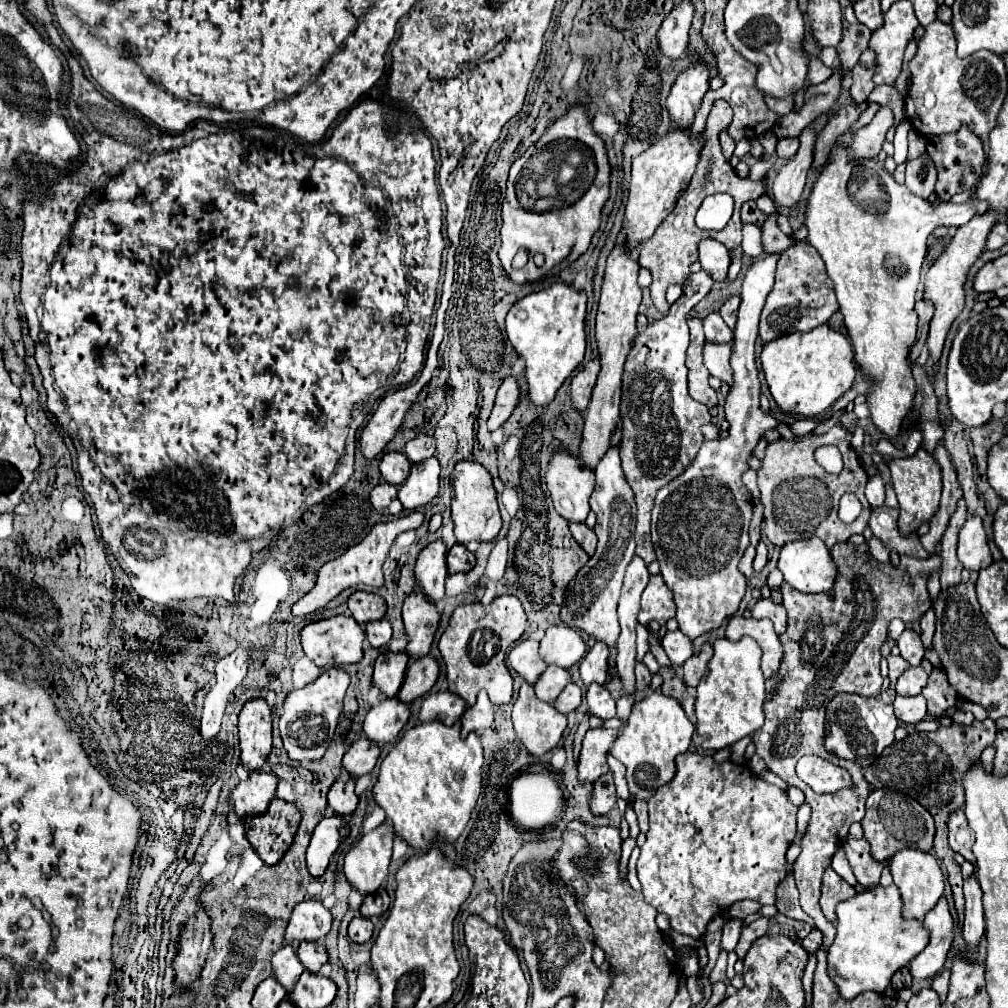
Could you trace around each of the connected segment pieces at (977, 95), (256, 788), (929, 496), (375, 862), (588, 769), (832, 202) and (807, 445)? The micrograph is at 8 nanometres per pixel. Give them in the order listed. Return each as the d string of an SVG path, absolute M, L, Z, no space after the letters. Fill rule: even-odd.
M941 20L925 26L925 34L919 40L917 56L909 62L911 78L905 96L905 118L911 122L913 130L921 136L951 134L961 126L973 128L987 150L989 132L997 126L997 116L1007 96L1007 76L1003 58L987 50L961 60L955 54L955 34L949 24Z
M259 770L251 772L245 782L239 782L231 790L229 802L239 820L245 820L247 816L259 816L267 810L269 802L275 798L277 780L279 778L273 772Z
M921 446L911 458L899 458L889 464L893 490L899 500L899 532L909 534L915 532L923 522L929 522L931 516L939 508L941 498L941 468L935 458Z
M385 820L375 830L363 834L347 852L343 872L363 896L373 894L383 886L391 862L393 836L393 826L389 820Z
M591 728L585 734L583 750L579 756L579 782L591 784L599 778L599 774L609 772L607 766L607 752L611 750L619 730L611 728Z
M837 146L831 154L831 160L823 166L817 182L813 184L813 192L807 202L807 220L805 226L809 230L809 244L821 254L827 274L835 284L839 310L845 316L845 326L853 344L853 362L859 368L863 376L871 380L871 386L867 390L867 406L869 416L873 424L891 440L897 440L901 434L901 424L905 416L913 410L913 398L915 398L915 380L911 374L909 364L909 352L915 342L917 332L917 314L913 310L915 306L915 294L921 278L921 264L927 252L927 238L937 226L947 228L959 228L967 224L973 216L985 214L989 210L989 204L983 200L967 200L963 204L953 202L941 202L939 206L929 204L927 200L911 194L905 186L897 184L891 174L883 168L883 164L877 164L875 160L865 162L851 162L847 158L847 148Z
M835 424L825 434L795 436L793 442L781 438L767 444L765 458L761 460L761 468L757 470L757 484L761 492L759 500L763 504L765 534L771 540L771 544L785 546L791 540L805 540L809 536L819 536L831 548L837 542L849 540L853 534L863 534L871 516L871 506L863 494L869 476L861 464L859 454L851 448L845 436L847 430L843 428L843 424ZM827 444L837 446L839 452L843 454L843 470L839 474L829 474L815 462L815 450ZM847 492L857 494L857 498L863 504L863 512L851 524L841 522L837 516L839 498Z

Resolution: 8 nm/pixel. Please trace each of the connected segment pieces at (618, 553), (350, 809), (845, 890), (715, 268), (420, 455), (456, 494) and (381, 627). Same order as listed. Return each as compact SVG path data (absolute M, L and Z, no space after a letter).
M611 448L601 458L595 468L597 484L589 498L591 510L597 516L595 534L599 538L595 554L589 562L579 570L579 574L569 582L565 590L565 602L561 608L561 620L571 626L587 632L591 638L613 646L619 636L619 622L617 622L617 600L623 584L623 574L631 558L635 556L635 498L633 490L629 488L623 470L619 450Z
M339 778L331 790L329 790L329 806L335 810L335 814L339 816L349 816L355 812L357 808L357 794L355 794L355 778Z
M827 868L823 874L823 884L821 884L821 910L823 914L835 922L835 906L843 900L849 900L855 896L855 888L849 886L833 868Z
M705 238L699 244L699 262L715 282L723 282L727 278L731 256L721 242Z
M419 434L407 442L405 454L413 464L419 464L435 454L435 438L431 434Z
M473 460L457 462L451 472L451 488L453 488L451 516L455 522L457 542L469 544L471 540L477 540L477 542L495 540L501 530L501 514L497 508L497 496L495 496L491 474L479 462L473 462Z
M375 620L365 624L367 640L373 648L383 648L391 640L391 624L387 620Z

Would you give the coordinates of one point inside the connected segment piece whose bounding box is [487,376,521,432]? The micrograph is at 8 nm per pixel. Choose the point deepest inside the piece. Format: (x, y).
(508, 396)

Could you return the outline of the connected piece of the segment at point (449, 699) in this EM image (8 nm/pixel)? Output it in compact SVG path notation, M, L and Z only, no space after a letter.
M435 692L435 694L429 694L423 700L419 718L421 718L421 722L441 720L445 724L453 724L461 718L465 708L467 708L465 700L459 698L457 694L453 694L453 692Z

